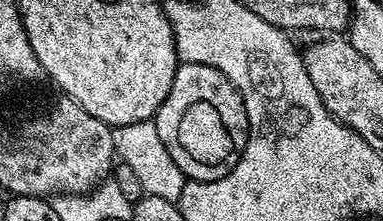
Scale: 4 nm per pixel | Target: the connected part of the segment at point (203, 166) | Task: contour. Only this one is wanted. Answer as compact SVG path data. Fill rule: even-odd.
M207 64L178 65L175 82L157 110L155 123L163 148L167 148L186 179L194 182L214 182L227 176L235 168L249 135L241 93L223 72Z

